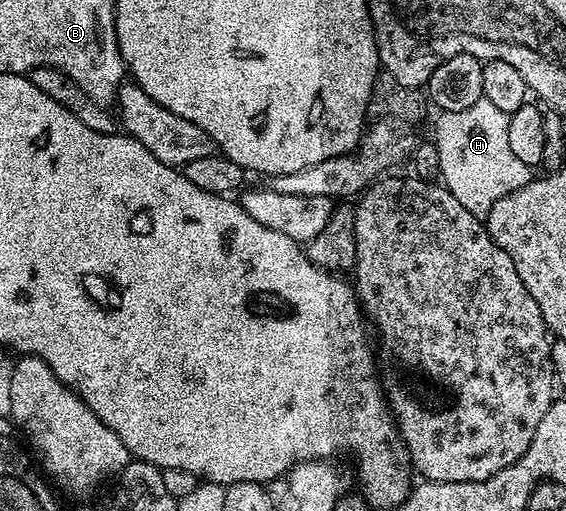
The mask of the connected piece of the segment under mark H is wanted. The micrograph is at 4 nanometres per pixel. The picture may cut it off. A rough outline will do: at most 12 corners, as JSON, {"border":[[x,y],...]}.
{"border":[[483,97],[434,124],[439,175],[472,215],[532,182]]}

